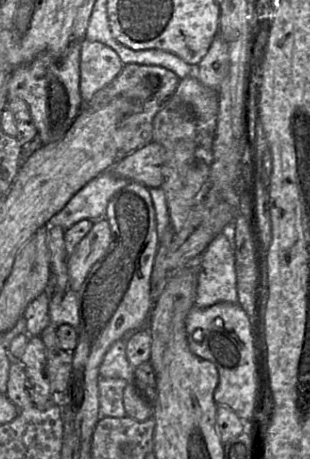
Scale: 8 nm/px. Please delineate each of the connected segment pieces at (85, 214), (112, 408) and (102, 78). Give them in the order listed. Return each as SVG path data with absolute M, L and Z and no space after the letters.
M111 169L106 171L78 191L49 221L49 225L60 226L67 230L83 219L104 218L109 201L129 182L130 180L115 175Z
M99 376L99 410L102 417L123 418L126 411L123 404L124 389L128 382L121 378Z
M84 38L80 52L80 93L83 101L109 84L124 68L119 55L109 46Z

